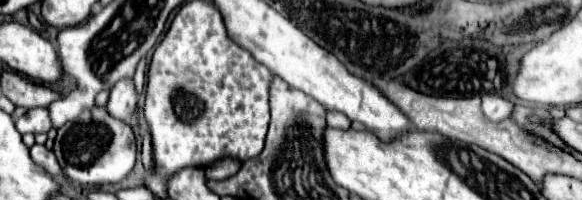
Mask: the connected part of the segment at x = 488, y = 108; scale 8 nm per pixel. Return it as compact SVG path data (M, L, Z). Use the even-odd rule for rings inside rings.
M484 95L482 97L482 113L488 121L492 123L498 123L498 121L504 121L506 117L510 117L514 105L502 97L496 97L496 95Z

